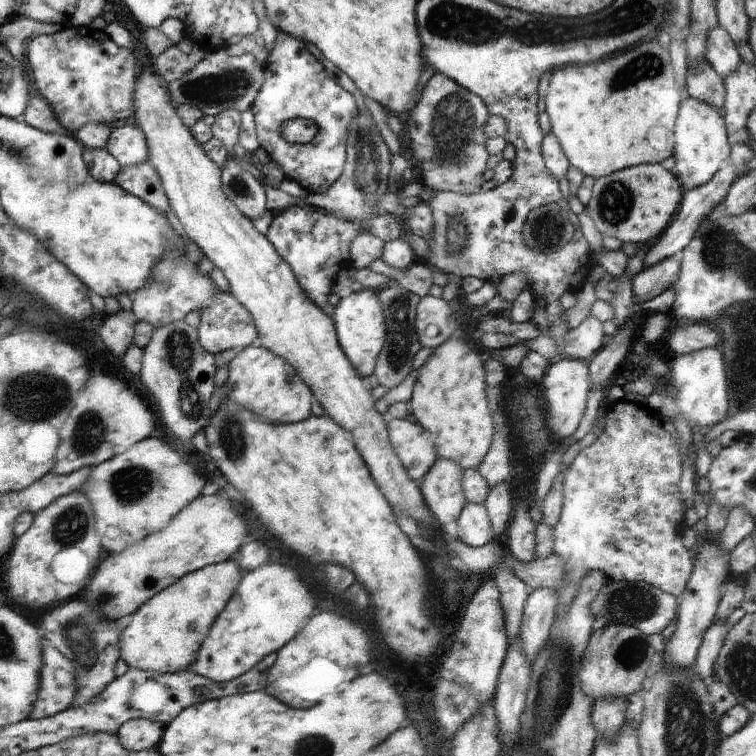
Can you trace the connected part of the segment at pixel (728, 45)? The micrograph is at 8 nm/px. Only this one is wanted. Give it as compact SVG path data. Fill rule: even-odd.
M716 26L708 34L704 60L709 63L715 74L724 79L738 69L742 58L730 36L721 26Z

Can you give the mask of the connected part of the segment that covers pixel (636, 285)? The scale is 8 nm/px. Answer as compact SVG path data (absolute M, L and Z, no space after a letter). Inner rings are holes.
M669 257L655 266L644 267L639 274L631 276L636 305L639 307L645 301L652 300L673 288L680 274L681 263L676 258Z

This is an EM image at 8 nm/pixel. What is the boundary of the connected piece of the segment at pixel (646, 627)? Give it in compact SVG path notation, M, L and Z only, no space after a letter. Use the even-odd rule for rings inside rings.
M611 581L602 586L596 599L591 603L590 609L595 619L593 632L604 630L612 624L633 627L646 637L662 633L670 622L677 622L676 600L670 594L649 586L644 582L635 581Z

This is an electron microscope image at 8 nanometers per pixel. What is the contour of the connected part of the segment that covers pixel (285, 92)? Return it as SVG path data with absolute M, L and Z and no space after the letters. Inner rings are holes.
M278 30L273 48L265 61L264 83L259 89L250 110L252 112L259 148L264 149L270 160L282 168L285 179L298 183L309 194L323 194L342 175L345 164L347 137L351 121L359 114L355 99L346 90L343 90L333 79L328 78L324 67L310 54L304 42L292 35ZM304 119L315 123L316 137L312 142L300 145L287 142L281 134L281 127L290 120Z

